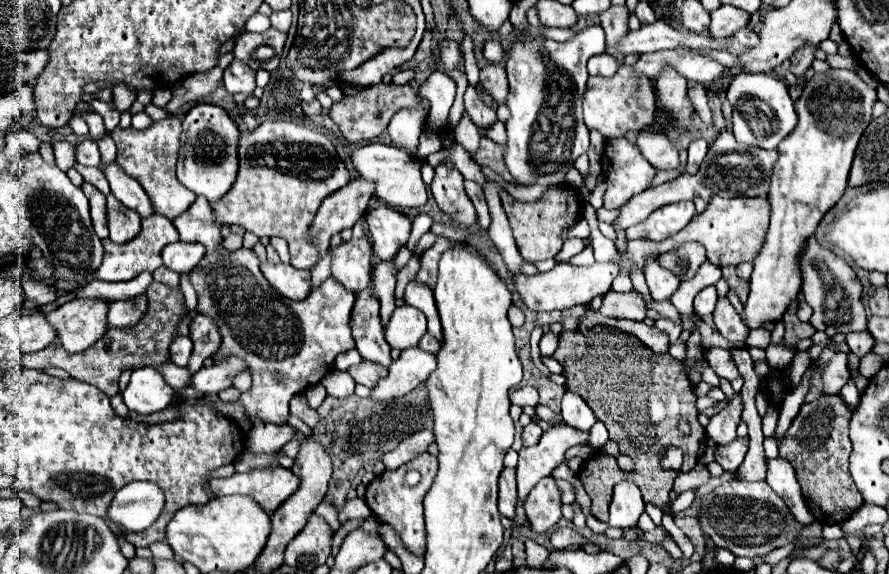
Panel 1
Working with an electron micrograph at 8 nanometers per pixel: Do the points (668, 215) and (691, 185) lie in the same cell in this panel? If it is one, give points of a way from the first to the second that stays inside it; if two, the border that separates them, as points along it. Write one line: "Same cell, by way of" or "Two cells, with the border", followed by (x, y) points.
Two cells, with the border (626, 231), (627, 228), (636, 226), (643, 220), (646, 220), (654, 211), (657, 211), (657, 208), (662, 208), (675, 202), (693, 201)

